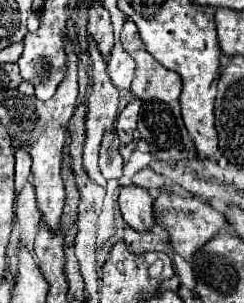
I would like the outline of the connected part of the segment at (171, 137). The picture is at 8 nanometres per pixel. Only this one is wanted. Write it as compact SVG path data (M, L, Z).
M131 19L125 21L123 31L121 31L121 43L123 49L135 59L137 69L135 69L135 79L131 85L131 93L137 99L143 99L141 103L141 115L139 115L139 125L137 131L141 139L145 139L151 147L151 153L159 161L181 161L189 157L191 143L187 137L187 129L181 119L181 107L179 107L179 93L181 93L181 79L177 73L165 69L159 65L143 47L143 41L139 37L139 31Z

